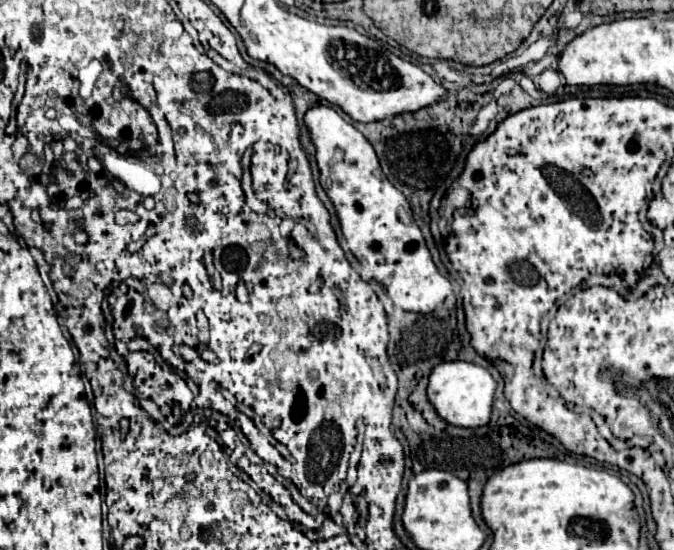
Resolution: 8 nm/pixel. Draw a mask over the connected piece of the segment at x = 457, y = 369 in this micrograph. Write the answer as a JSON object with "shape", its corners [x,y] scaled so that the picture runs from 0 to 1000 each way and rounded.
{"shape":[[[668,656],[653,660],[641,671],[635,685],[635,729],[647,744],[650,758],[677,776],[715,776],[727,765],[730,729],[733,729],[736,693],[724,671],[691,660],[691,656]]]}

